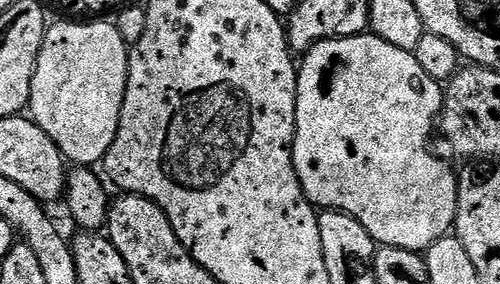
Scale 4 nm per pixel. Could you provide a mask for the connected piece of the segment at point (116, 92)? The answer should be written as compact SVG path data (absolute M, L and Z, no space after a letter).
M112 21L53 22L44 34L42 53L38 53L38 65L34 69L30 117L58 145L65 160L72 165L99 164L114 145L118 133L118 121L122 117L122 101L128 84L129 44L124 42Z

